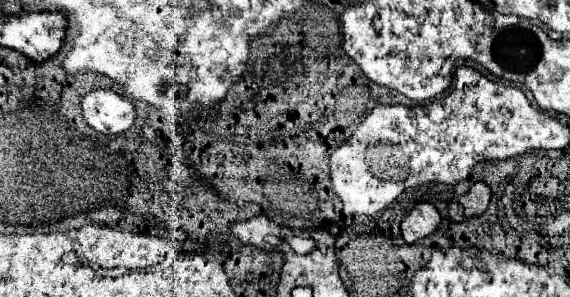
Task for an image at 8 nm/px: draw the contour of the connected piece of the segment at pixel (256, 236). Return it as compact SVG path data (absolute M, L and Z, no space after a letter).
M255 216L251 220L233 224L233 234L237 234L243 244L257 244L263 248L269 246L265 242L265 224L271 224L271 220L267 220L265 216Z

